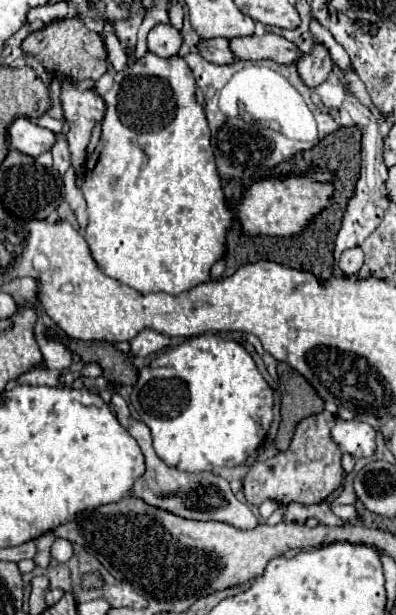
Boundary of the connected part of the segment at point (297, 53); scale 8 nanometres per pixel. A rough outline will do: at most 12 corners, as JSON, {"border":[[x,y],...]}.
{"border":[[274,33],[238,37],[230,47],[238,59],[270,59],[292,65],[304,55]]}

